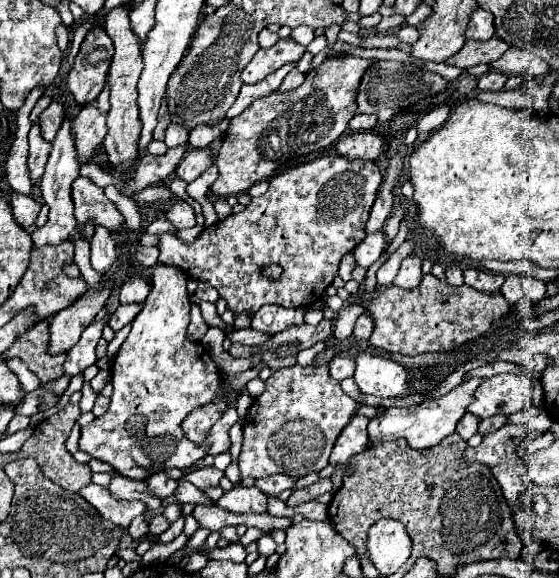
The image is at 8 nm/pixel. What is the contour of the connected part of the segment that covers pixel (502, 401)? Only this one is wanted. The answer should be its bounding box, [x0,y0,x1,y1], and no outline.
[467,371,531,419]

